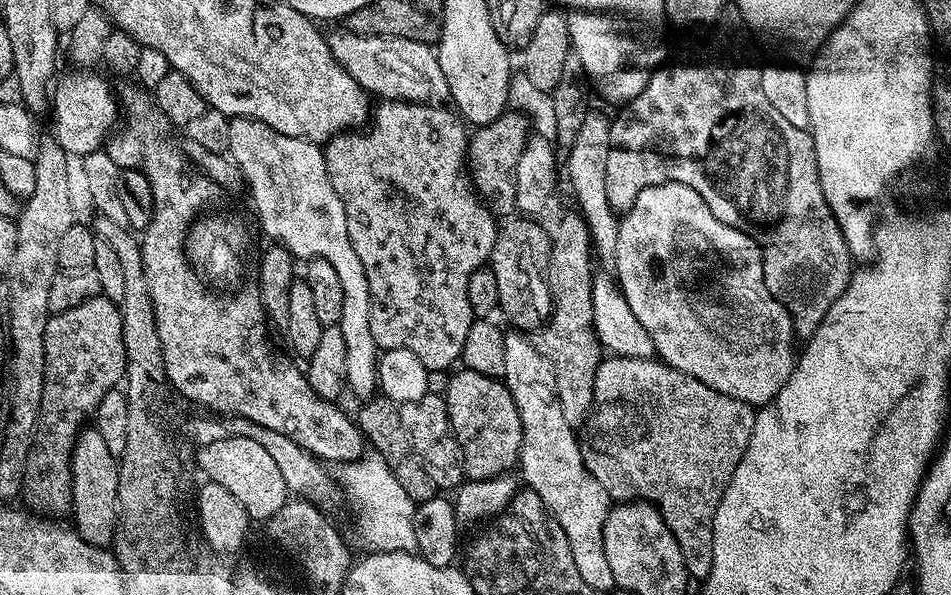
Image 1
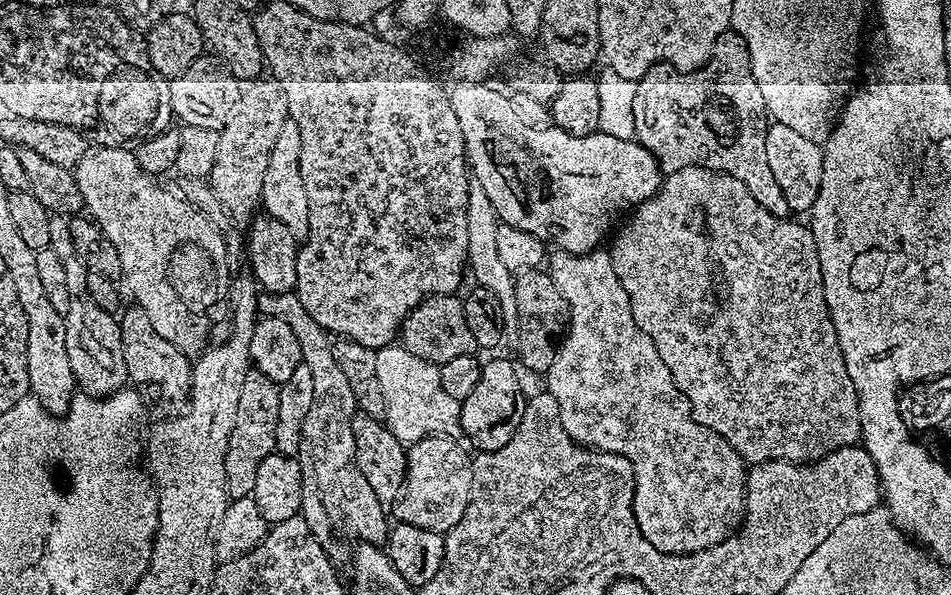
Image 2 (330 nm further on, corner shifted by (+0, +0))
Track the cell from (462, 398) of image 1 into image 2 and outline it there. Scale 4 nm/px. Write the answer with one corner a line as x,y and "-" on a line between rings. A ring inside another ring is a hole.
500,358
489,359
492,361
481,367
478,386
460,406
460,432
468,435
467,443
480,452
502,450
510,442
510,438
514,438
518,426
522,426
522,418
528,405
528,396
520,385
521,369
508,360
496,359

